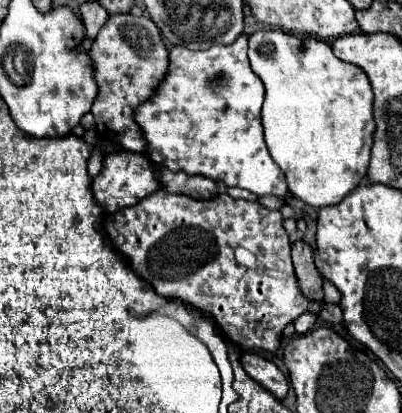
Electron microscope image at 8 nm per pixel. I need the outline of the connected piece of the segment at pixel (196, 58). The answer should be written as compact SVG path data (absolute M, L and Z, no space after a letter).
M241 33L241 37L237 37L237 41L233 41L231 45L213 45L207 51L191 51L187 47L173 47L171 53L169 53L169 75L159 85L157 93L145 105L139 105L137 107L135 119L141 125L141 129L145 131L145 139L149 143L149 159L151 161L163 163L171 171L181 169L181 171L185 171L189 175L205 175L205 177L209 177L213 181L223 181L227 187L241 187L241 189L247 189L247 191L251 191L255 195L277 195L277 197L285 197L287 195L285 175L281 173L281 169L277 167L277 163L271 159L271 155L267 151L267 145L263 141L263 125L261 125L261 117L259 117L261 105L263 105L263 85L261 85L261 79L253 73L253 69L249 65L249 59L247 59L247 43L249 43L249 37L245 33Z

